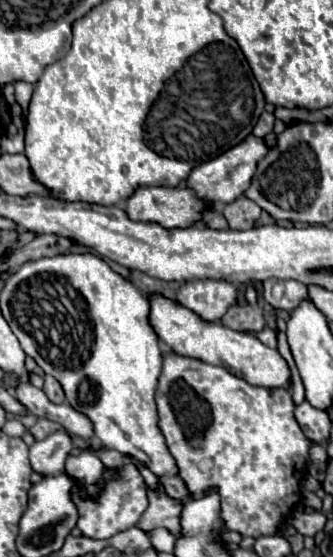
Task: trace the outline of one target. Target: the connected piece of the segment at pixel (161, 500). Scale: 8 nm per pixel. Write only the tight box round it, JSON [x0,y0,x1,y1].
[138,487,180,537]

